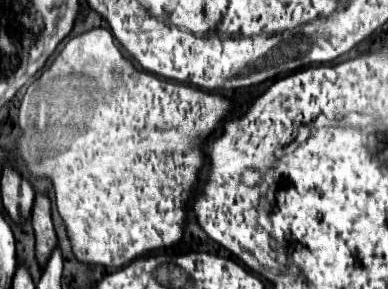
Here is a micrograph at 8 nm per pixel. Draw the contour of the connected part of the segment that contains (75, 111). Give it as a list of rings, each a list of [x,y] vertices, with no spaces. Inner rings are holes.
[[[94,28],[90,32],[84,32],[84,34],[74,36],[72,40],[68,40],[64,50],[50,64],[50,68],[46,68],[40,74],[40,78],[34,80],[32,86],[28,86],[28,90],[22,98],[22,104],[20,104],[20,128],[24,132],[24,136],[18,142],[20,158],[26,162],[26,168],[28,168],[30,174],[48,176],[52,180],[54,192],[56,192],[56,208],[58,208],[58,212],[60,212],[60,216],[62,216],[62,220],[68,228],[68,236],[72,240],[72,252],[76,254],[76,258],[80,262],[102,264],[106,268],[120,268],[120,266],[132,262],[136,256],[142,256],[150,250],[172,246],[172,244],[180,242],[182,226],[184,226],[184,218],[186,218],[184,204],[192,196],[190,186],[196,184],[198,170],[204,162],[202,142],[228,116],[228,110],[232,108],[232,104],[218,94],[210,94],[210,92],[204,92],[204,90],[194,90],[192,86],[184,86],[184,84],[166,82],[158,76],[136,70],[133,64],[130,59],[120,54],[110,30]]]

